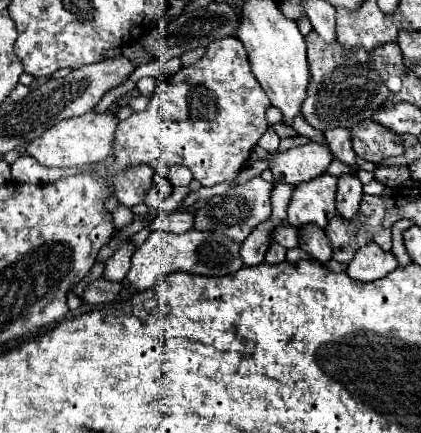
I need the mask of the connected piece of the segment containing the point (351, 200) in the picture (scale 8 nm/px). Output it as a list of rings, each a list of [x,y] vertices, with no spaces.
[[[344,173],[338,177],[338,191],[336,191],[336,211],[344,219],[352,219],[358,213],[362,199],[362,183],[356,175]]]

